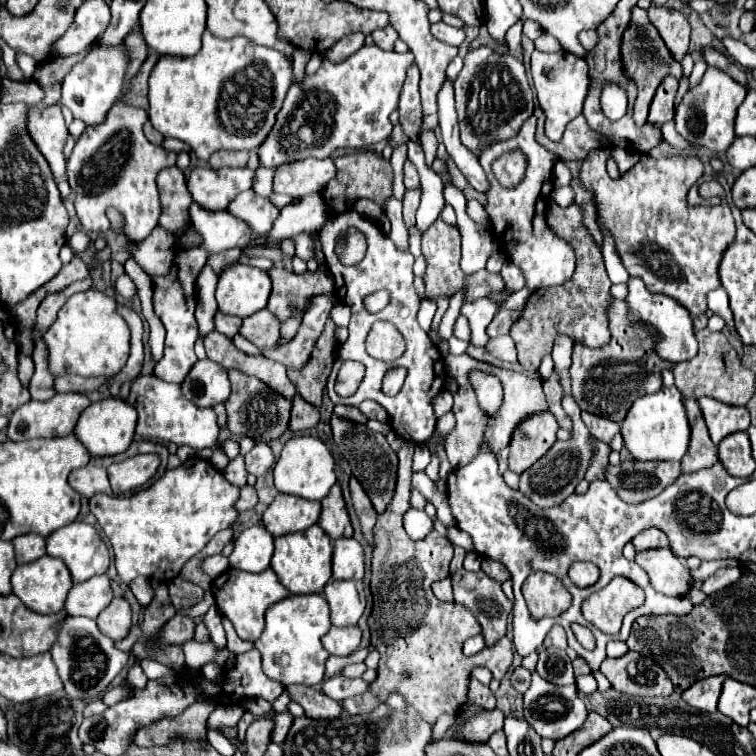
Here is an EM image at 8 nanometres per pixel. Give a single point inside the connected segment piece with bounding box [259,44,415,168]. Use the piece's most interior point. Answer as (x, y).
(347, 105)

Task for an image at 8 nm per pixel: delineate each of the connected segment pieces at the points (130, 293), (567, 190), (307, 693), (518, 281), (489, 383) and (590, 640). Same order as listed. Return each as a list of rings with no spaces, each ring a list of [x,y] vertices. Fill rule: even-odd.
[[[123,274],[123,276],[117,278],[115,288],[117,288],[117,292],[119,292],[123,298],[133,298],[133,296],[137,294],[137,288],[135,288],[133,280],[131,280],[127,274]]]
[[[571,186],[556,188],[550,195],[550,199],[562,208],[573,204],[573,198],[575,198],[575,193]]]
[[[289,686],[287,688],[289,698],[305,708],[307,718],[317,718],[317,720],[333,720],[339,718],[343,708],[339,702],[331,700],[325,696],[321,690],[309,688],[309,686]]]
[[[506,261],[500,271],[500,274],[505,282],[505,288],[509,288],[511,292],[517,292],[525,286],[523,282],[523,276],[521,276],[521,270],[517,266],[513,266],[513,263]]]
[[[471,370],[469,372],[469,382],[471,382],[473,390],[475,390],[477,404],[485,412],[485,416],[497,418],[497,412],[499,412],[501,402],[503,402],[501,380],[497,376],[493,376],[491,372]]]
[[[573,623],[571,625],[571,628],[578,642],[584,648],[586,649],[595,648],[595,637],[587,627],[577,624],[577,623]]]

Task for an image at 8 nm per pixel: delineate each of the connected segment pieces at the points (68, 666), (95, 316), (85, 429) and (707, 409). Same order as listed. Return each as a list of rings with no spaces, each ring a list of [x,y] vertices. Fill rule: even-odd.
[[[65,616],[57,622],[57,642],[51,646],[53,662],[63,680],[63,688],[73,698],[97,698],[101,696],[111,680],[121,672],[121,668],[129,662],[129,652],[121,652],[113,640],[101,634],[95,620],[91,618],[75,618]]]
[[[97,290],[73,294],[47,330],[45,342],[53,376],[63,376],[65,372],[77,376],[115,376],[129,358],[129,326],[117,314],[117,302]]]
[[[107,398],[107,400],[93,402],[91,406],[87,406],[81,412],[81,416],[73,428],[73,434],[87,448],[87,452],[91,456],[113,456],[113,454],[125,452],[125,448],[131,444],[135,424],[137,424],[137,412],[131,404],[127,404],[123,400]]]
[[[699,398],[699,408],[703,412],[705,424],[709,428],[711,440],[719,444],[725,436],[749,428],[749,412],[745,406],[721,404],[713,398]]]

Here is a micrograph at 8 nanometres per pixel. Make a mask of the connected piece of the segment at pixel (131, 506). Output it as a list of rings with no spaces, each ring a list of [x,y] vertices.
[[[193,456],[133,496],[95,494],[89,500],[89,510],[113,546],[115,568],[125,584],[137,576],[169,582],[217,532],[235,524],[239,518],[235,508],[237,498],[239,488],[223,472],[209,460]]]

